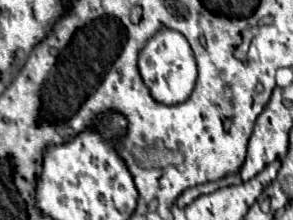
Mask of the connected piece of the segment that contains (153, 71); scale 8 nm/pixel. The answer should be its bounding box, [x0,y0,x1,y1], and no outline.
[140,28,198,104]

